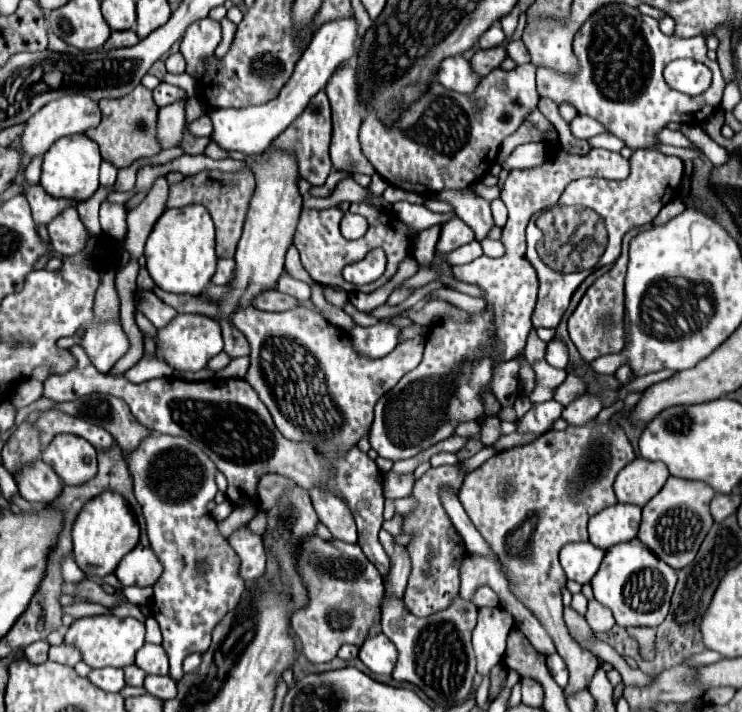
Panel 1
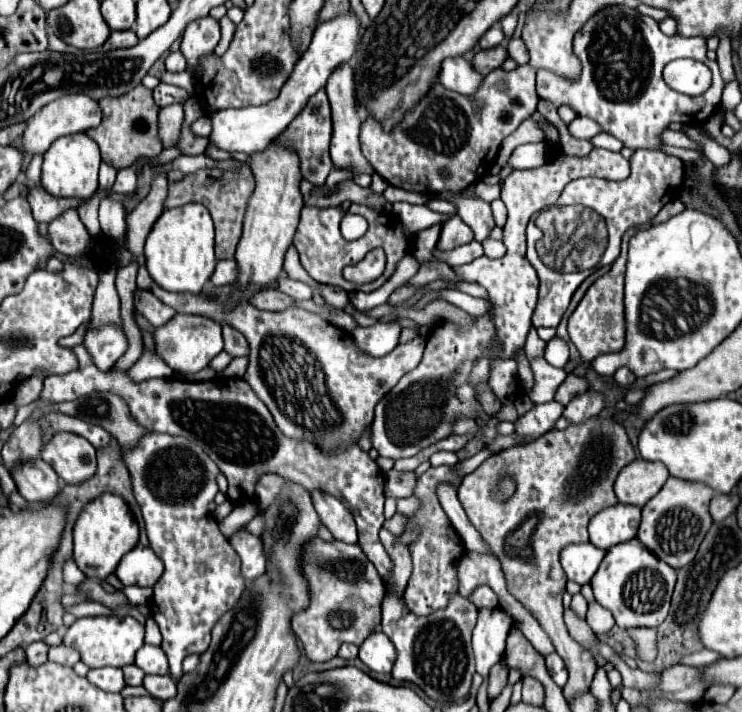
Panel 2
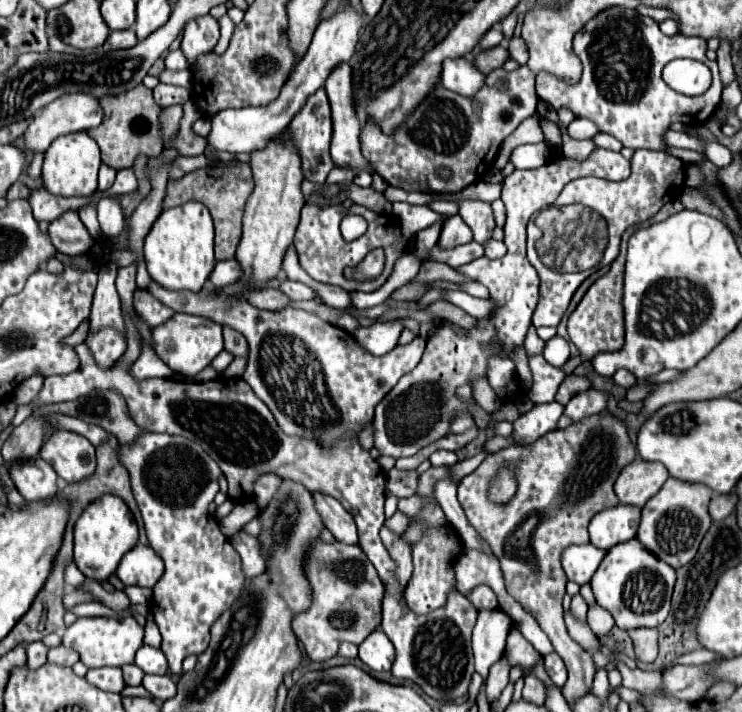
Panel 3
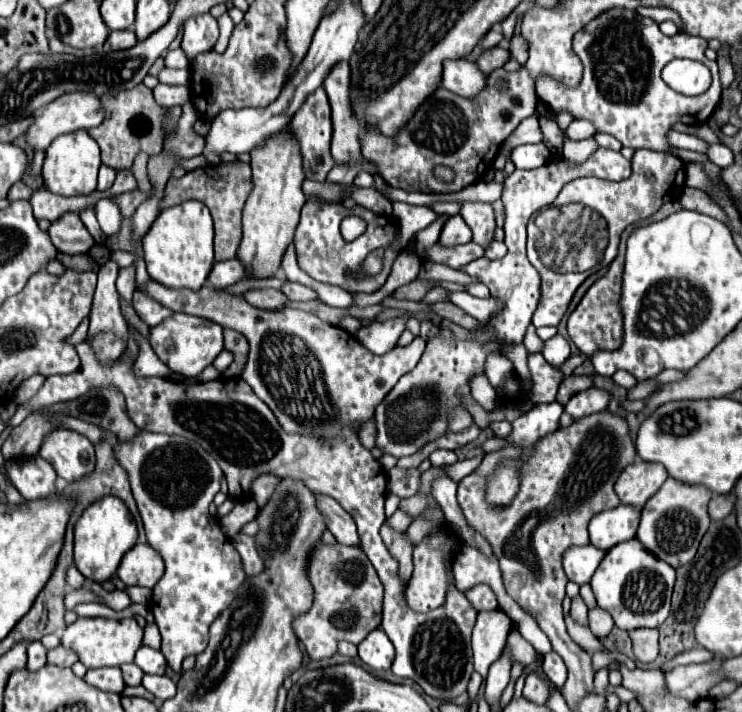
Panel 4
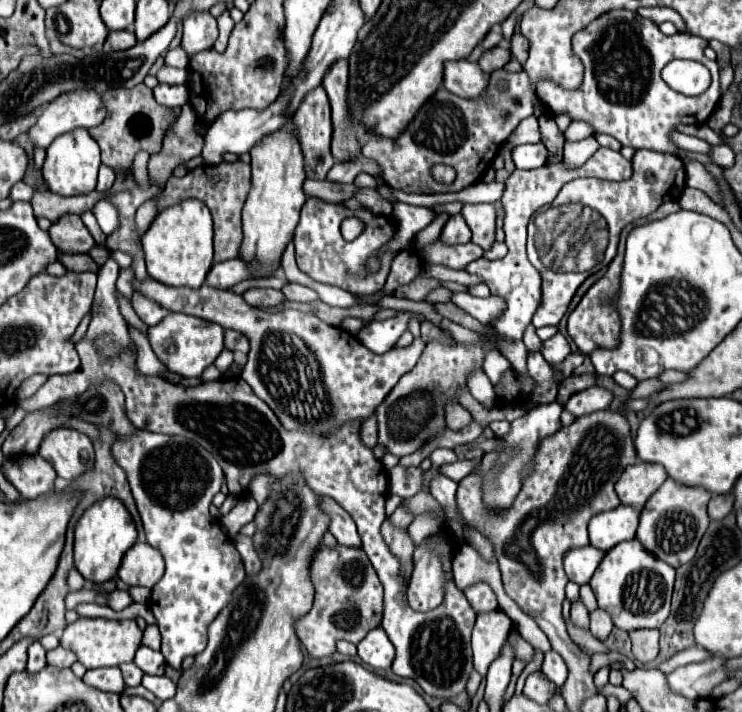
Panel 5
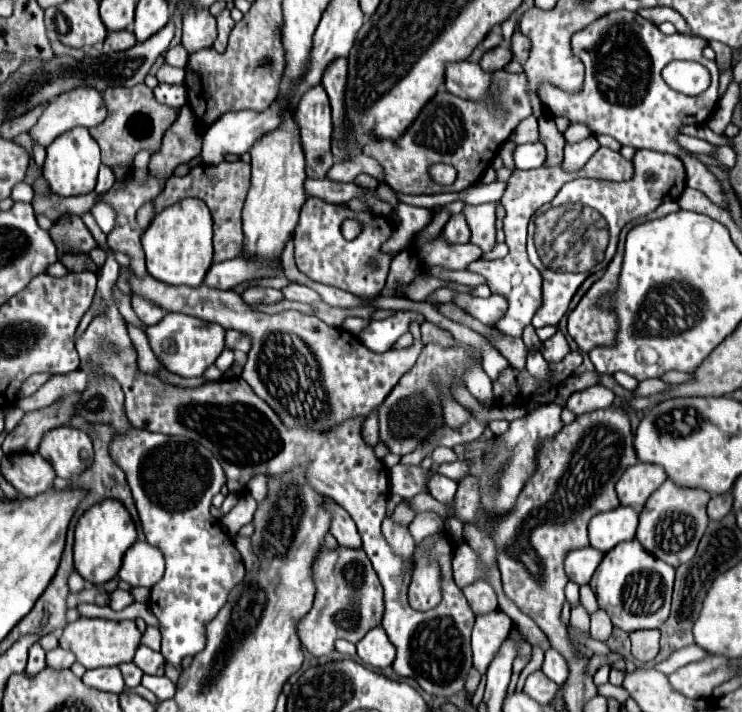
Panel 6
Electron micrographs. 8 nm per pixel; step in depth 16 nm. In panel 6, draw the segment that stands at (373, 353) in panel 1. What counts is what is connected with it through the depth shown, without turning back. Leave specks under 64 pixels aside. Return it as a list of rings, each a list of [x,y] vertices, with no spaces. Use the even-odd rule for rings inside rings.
[[[398,310],[390,318],[372,320],[360,334],[360,340],[374,352],[386,352],[402,334],[408,332],[410,322],[424,322],[424,316],[414,310]]]

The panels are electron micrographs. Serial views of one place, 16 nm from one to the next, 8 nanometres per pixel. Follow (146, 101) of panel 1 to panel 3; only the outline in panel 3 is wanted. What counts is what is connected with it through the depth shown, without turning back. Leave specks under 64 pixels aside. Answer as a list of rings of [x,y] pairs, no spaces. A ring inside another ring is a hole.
[[[144,84],[122,92],[120,96],[104,96],[100,100],[104,108],[104,120],[98,128],[90,128],[88,134],[98,142],[102,150],[102,162],[112,166],[114,170],[130,168],[138,154],[158,156],[162,152],[162,134],[160,134],[160,114],[162,108],[154,102],[152,90]]]

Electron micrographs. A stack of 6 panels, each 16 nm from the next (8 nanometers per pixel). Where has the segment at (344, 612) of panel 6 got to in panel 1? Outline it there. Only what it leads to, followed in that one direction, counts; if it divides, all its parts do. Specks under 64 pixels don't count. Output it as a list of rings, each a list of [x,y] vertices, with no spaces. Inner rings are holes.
[[[312,536],[304,540],[304,546],[298,550],[298,558],[298,572],[308,590],[308,606],[294,612],[296,616],[292,616],[292,630],[302,644],[302,654],[310,662],[328,662],[336,656],[342,644],[360,646],[366,640],[372,624],[376,624],[380,618],[380,596],[384,596],[384,580],[380,572],[368,564],[368,558],[358,544],[346,544],[342,540],[324,542],[322,538]]]

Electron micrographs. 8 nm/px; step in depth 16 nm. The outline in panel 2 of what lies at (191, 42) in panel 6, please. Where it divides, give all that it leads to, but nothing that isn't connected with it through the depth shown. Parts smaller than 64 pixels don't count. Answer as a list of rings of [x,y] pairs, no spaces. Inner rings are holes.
[[[204,16],[188,24],[180,46],[182,54],[188,60],[188,72],[194,74],[198,70],[198,58],[212,54],[218,40],[220,40],[220,26],[212,16]]]

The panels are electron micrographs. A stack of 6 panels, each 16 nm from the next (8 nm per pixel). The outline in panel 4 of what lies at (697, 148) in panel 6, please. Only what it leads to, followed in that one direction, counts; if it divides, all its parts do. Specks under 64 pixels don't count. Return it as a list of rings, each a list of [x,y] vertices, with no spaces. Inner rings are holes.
[[[670,132],[670,142],[678,148],[684,148],[684,150],[694,150],[694,152],[700,152],[700,154],[706,154],[708,150],[708,144],[696,136],[688,136],[688,134],[682,134],[682,132]]]

